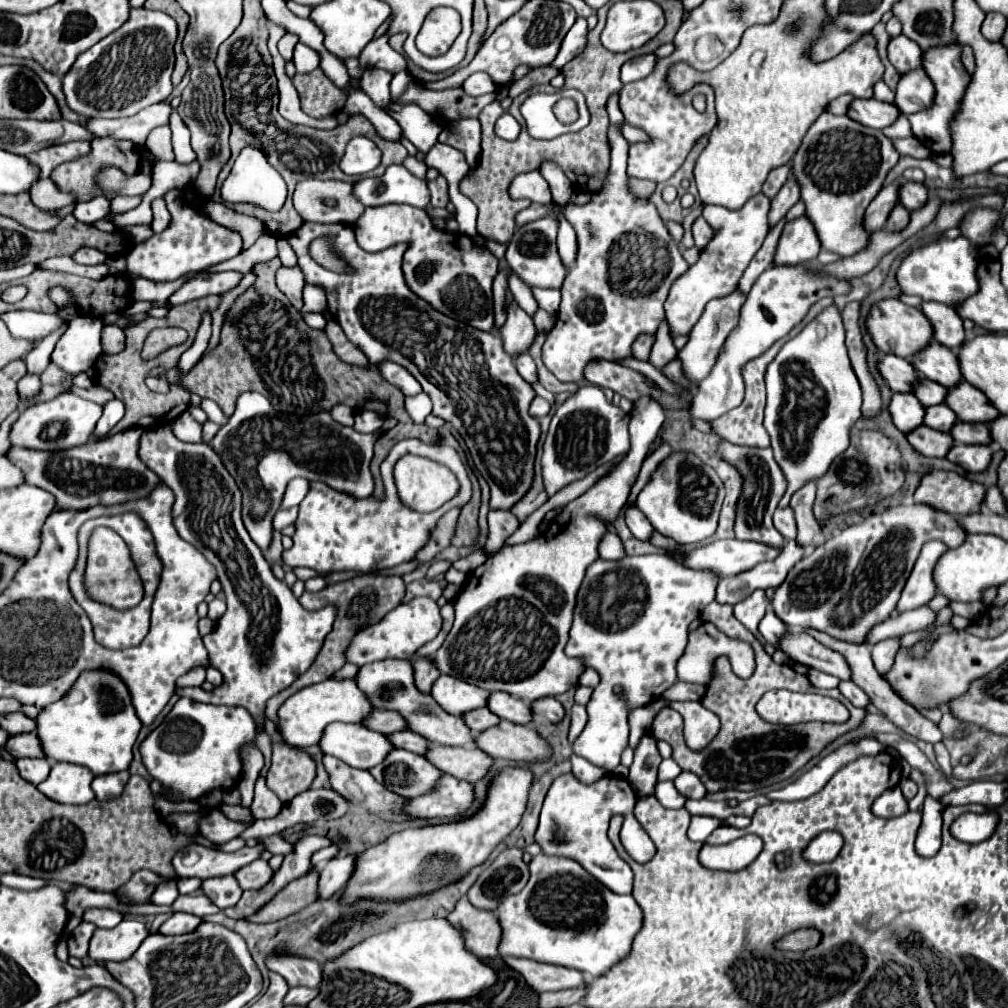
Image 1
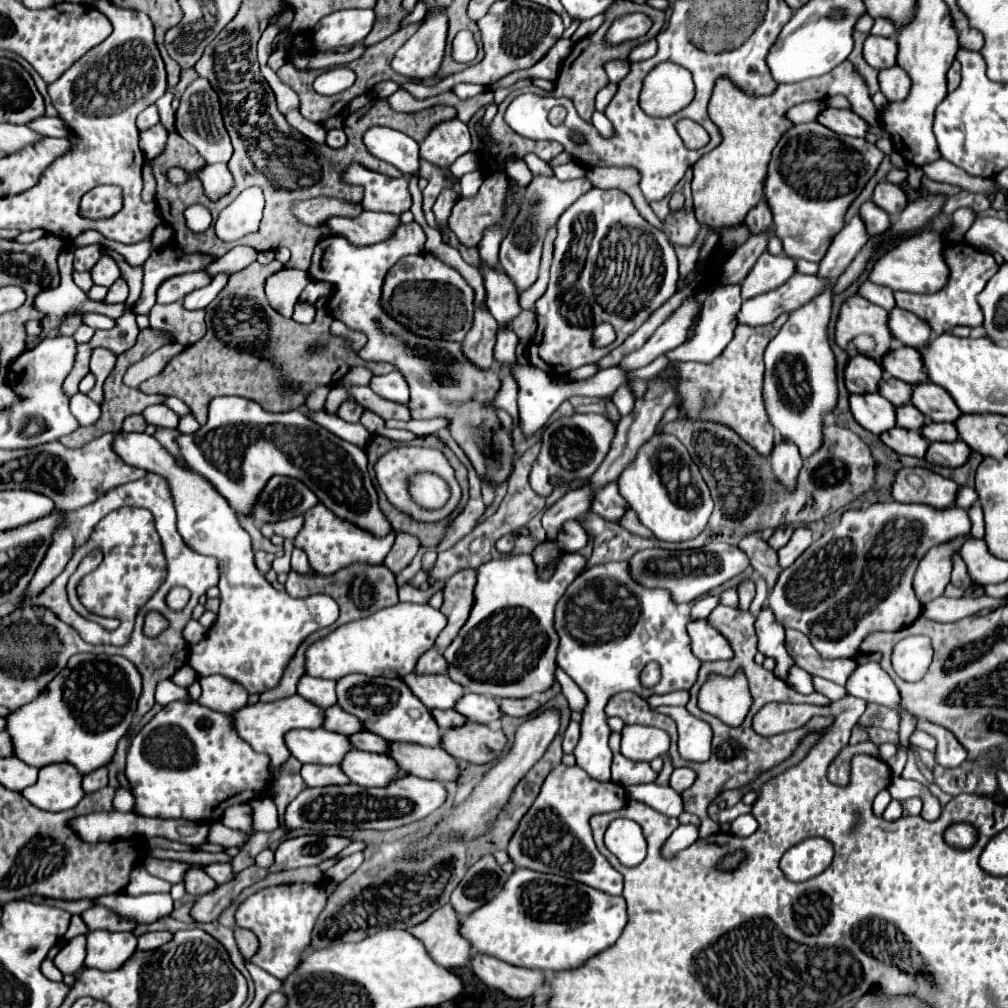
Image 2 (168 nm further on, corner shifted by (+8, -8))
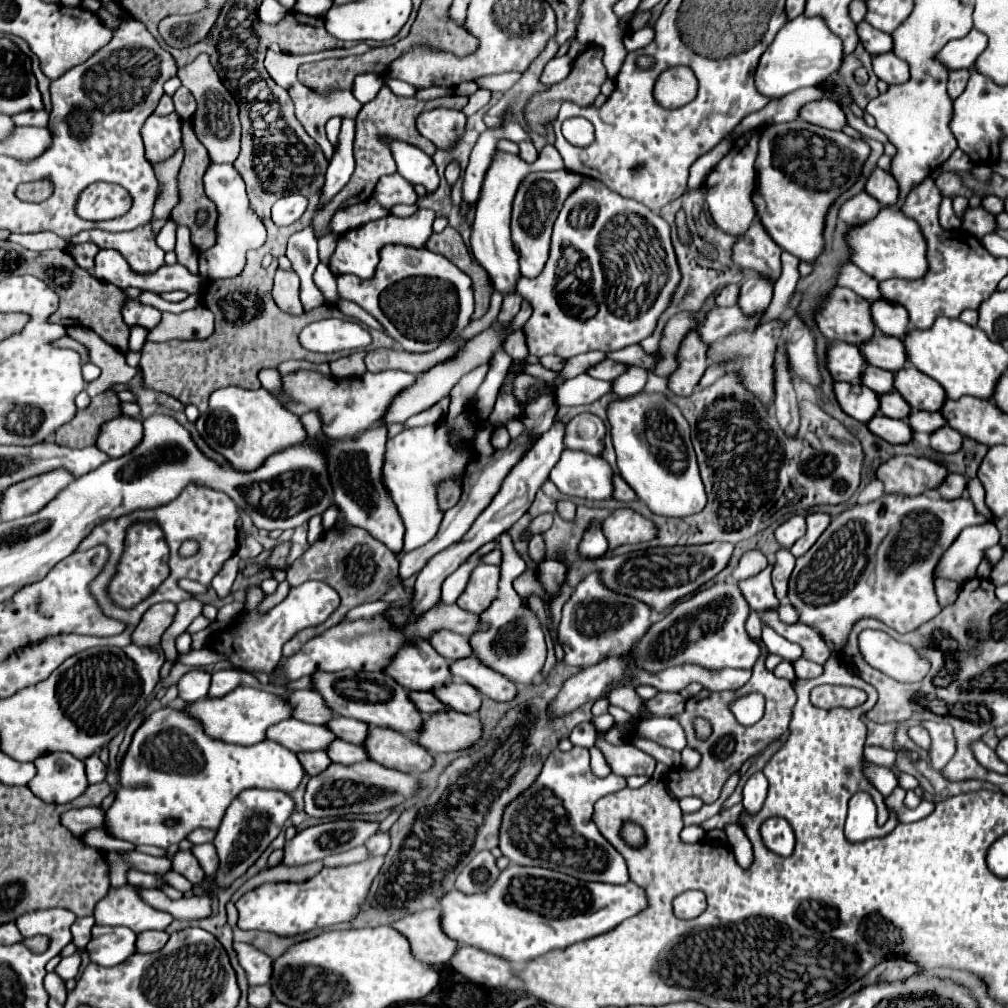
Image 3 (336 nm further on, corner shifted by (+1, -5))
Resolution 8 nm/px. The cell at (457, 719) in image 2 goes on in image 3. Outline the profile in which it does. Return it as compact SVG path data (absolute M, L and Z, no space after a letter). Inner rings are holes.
M410 691L410 701L416 705L416 709L422 715L438 713L438 711L450 711L450 707L442 705L432 693L422 693L422 691Z

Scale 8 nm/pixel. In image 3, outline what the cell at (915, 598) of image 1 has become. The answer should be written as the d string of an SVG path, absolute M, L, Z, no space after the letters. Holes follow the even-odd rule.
M992 521L966 527L958 535L958 541L954 541L954 545L950 545L950 549L942 555L942 561L936 567L938 575L958 583L974 579L982 555L986 549L998 545L998 541L1000 533Z

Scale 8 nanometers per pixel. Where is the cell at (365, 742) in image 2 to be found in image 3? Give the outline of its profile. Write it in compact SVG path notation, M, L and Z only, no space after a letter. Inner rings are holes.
M332 717L326 727L330 731L334 731L334 735L342 741L348 741L348 743L356 743L356 745L362 745L362 741L366 739L366 725L362 721L356 721L356 719L346 719L346 717Z

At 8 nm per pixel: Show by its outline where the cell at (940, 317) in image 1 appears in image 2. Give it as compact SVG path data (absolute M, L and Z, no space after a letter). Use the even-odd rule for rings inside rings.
M893 308L889 316L891 316L891 332L895 332L895 338L901 344L919 350L929 346L931 326L927 320L921 320L903 308Z

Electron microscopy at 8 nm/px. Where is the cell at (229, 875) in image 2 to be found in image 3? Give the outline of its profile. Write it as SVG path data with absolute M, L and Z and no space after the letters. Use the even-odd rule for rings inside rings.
M204 843L204 845L194 845L192 847L192 855L198 859L200 867L204 869L206 875L214 875L214 869L218 865L218 855L212 843Z

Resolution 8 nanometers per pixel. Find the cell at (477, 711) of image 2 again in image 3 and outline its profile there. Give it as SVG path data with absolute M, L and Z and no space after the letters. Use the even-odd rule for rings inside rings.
M448 681L446 685L438 685L432 691L444 705L460 713L476 713L482 703L480 693L464 681Z

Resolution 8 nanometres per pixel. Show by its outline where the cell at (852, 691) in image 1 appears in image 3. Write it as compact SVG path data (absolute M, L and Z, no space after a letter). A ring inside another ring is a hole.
M804 657L796 659L792 665L794 665L794 671L796 671L796 679L812 679L812 677L818 677L822 673L822 665L808 661Z

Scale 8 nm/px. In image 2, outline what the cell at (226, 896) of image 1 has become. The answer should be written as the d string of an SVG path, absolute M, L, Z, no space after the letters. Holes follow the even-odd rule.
M189 870L185 876L185 888L193 896L205 896L211 894L217 888L217 884L203 870Z

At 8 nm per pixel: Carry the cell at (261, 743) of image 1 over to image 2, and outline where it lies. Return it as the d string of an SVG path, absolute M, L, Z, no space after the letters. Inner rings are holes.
M207 676L199 678L199 684L203 688L203 694L197 702L207 708L225 714L235 714L247 706L249 696L245 688L241 688L233 680L225 680L223 676Z

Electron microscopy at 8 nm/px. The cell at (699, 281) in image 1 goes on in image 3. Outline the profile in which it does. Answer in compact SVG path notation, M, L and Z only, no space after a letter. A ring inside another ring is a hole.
M604 359L600 363L596 363L594 367L586 369L586 373L594 379L604 379L604 381L610 381L614 377L618 377L618 373L622 373L622 369L626 369L626 365L622 363L616 363L616 361L610 361L610 359Z

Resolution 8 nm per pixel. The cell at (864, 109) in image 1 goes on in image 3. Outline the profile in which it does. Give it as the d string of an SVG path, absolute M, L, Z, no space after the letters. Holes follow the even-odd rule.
M818 99L818 101L810 101L806 103L798 117L806 123L824 127L824 129L842 129L846 125L846 115L842 111L842 107L834 101L828 99Z

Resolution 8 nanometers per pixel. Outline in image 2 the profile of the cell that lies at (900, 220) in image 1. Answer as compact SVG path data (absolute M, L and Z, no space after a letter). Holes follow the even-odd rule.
M865 202L859 210L859 214L863 216L863 222L867 224L869 234L883 234L889 230L891 226L891 216L887 212L883 212L879 206L875 206L873 202Z

